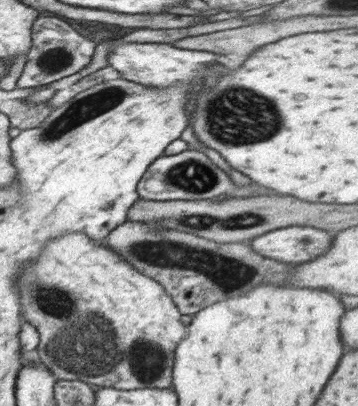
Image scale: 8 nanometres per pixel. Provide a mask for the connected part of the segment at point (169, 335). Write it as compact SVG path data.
M71 232L65 238L59 240L51 240L41 258L37 262L33 262L23 276L17 279L17 288L19 288L19 306L21 306L21 316L24 322L31 323L40 334L40 342L38 348L40 360L43 368L48 368L56 377L63 380L79 380L87 384L97 384L105 388L116 388L119 390L131 390L137 388L170 388L172 382L172 370L174 365L174 353L181 340L188 331L186 326L181 323L181 312L174 304L171 296L165 292L163 285L158 281L151 279L139 272L137 268L133 268L130 264L123 260L120 254L113 252L106 244L102 242L94 242L90 236L82 232Z

